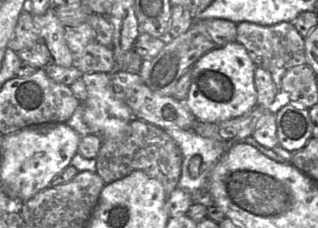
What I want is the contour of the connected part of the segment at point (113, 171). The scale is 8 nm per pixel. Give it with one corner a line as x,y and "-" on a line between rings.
143,120
131,122
124,137
102,139
99,152
95,158
96,174
106,184
112,183
140,170
160,181
169,195
178,187
182,171
183,156
177,143
163,130

